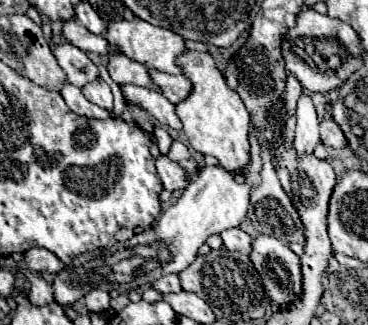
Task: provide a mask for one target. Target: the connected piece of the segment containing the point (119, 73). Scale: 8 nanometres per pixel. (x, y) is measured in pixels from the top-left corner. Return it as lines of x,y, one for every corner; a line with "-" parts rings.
111,54
107,60
107,70
109,70
109,76
113,78
113,82
117,82
117,84
139,84
139,86
155,88
151,84
147,68
135,60
129,60
123,54

